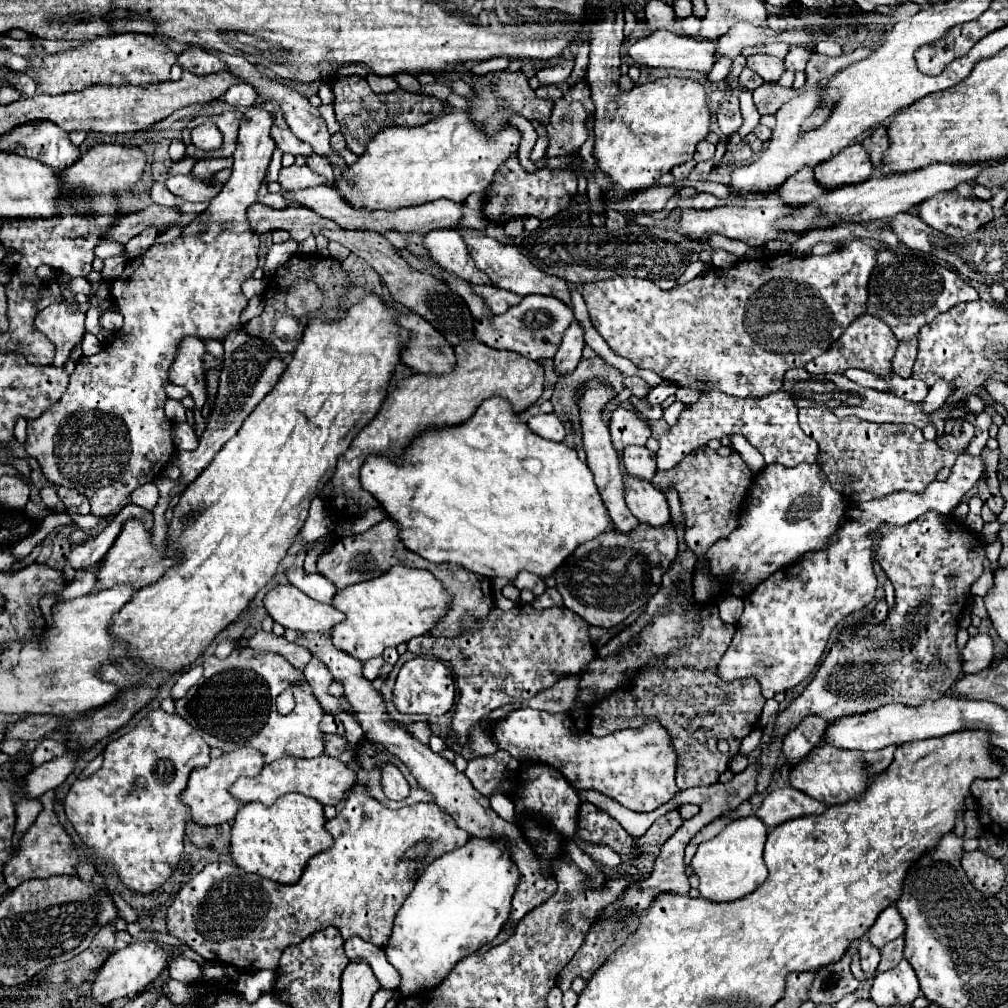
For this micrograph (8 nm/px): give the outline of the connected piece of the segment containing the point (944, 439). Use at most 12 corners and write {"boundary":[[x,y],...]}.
{"boundary":[[962,421],[958,433],[944,433],[936,439],[942,449],[962,451],[974,427]]}

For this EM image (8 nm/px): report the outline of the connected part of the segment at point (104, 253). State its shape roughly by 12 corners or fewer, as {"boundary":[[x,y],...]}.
{"boundary":[[102,241],[94,249],[100,259],[126,255],[124,245]]}

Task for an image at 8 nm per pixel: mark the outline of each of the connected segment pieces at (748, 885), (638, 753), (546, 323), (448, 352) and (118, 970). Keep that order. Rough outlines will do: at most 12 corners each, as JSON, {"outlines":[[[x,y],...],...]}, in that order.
{"outlines":[[[728,823],[698,845],[700,895],[736,901],[768,877],[766,825]],[[518,709],[494,741],[638,813],[676,793],[658,723],[604,737]],[[526,295],[476,323],[488,347],[554,357],[574,321],[558,297]],[[416,313],[398,317],[412,329],[402,363],[424,375],[448,375],[450,343]],[[136,941],[98,971],[92,997],[108,1005],[142,993],[172,949]]]}

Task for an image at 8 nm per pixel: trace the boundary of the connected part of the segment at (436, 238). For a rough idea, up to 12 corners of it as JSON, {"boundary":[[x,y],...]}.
{"boundary":[[455,228],[430,231],[424,245],[438,265],[472,285],[492,285]]}

